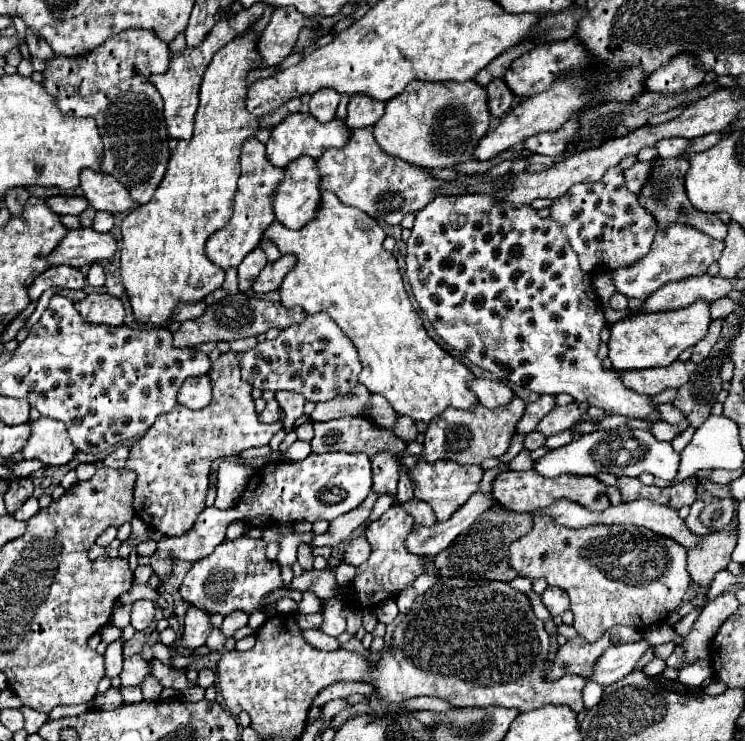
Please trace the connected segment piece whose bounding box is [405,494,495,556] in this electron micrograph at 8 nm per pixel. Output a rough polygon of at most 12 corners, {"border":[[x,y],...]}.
{"border":[[473,494],[449,518],[433,526],[415,524],[405,548],[437,556],[495,500]]}

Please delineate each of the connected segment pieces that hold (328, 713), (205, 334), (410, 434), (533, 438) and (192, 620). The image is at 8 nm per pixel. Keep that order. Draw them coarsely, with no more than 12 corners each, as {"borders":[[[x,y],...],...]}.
{"borders":[[[344,698],[327,702],[321,720],[329,720],[347,706]],[[237,292],[173,334],[173,346],[231,342],[305,320],[301,306]],[[397,416],[391,432],[405,444],[417,436],[415,422],[405,416]],[[533,430],[525,438],[527,450],[537,450],[545,444],[545,436]],[[197,606],[185,614],[181,644],[195,650],[213,630],[209,618]]]}

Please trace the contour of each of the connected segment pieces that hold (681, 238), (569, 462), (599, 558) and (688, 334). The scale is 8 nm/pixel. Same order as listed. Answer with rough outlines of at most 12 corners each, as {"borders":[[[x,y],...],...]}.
{"borders":[[[675,226],[641,262],[609,270],[617,292],[645,300],[667,282],[703,276],[721,240]],[[627,426],[583,434],[535,462],[561,474],[671,482],[679,454]],[[537,518],[509,548],[587,642],[665,622],[687,550],[635,526]],[[709,302],[615,322],[615,370],[669,366],[711,324]]]}

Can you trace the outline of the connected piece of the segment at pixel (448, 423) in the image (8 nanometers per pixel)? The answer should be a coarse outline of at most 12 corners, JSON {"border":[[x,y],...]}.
{"border":[[525,402],[445,410],[423,458],[481,464],[509,450]]}

